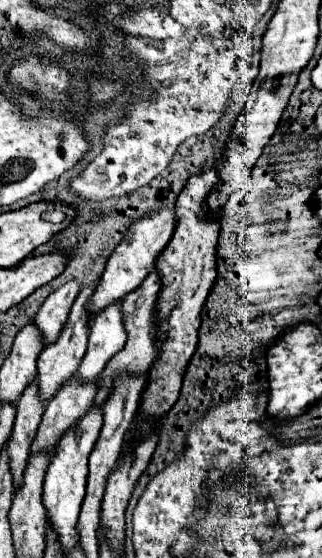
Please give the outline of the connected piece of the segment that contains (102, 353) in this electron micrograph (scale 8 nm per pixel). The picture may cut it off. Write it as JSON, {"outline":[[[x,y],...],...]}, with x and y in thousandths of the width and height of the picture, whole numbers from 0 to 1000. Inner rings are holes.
{"outline":[[[360,538],[286,570],[273,627],[242,667],[255,667],[255,674],[304,674],[335,645],[385,624],[391,609],[398,595],[385,588],[379,538]]]}

